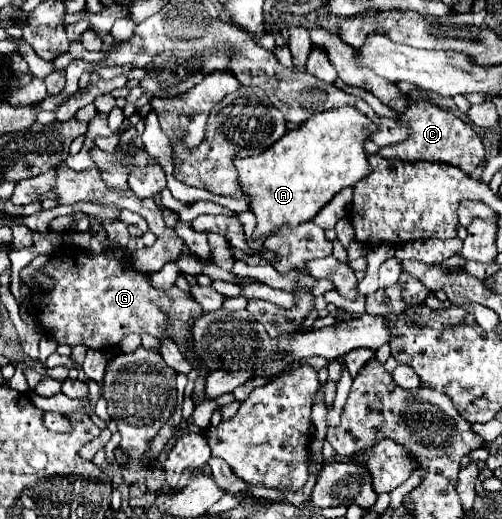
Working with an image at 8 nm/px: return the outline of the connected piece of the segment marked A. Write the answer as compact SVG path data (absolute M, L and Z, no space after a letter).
M340 107L332 111L324 111L320 115L314 115L308 119L308 123L302 123L298 129L288 131L280 143L274 143L264 151L262 155L252 157L236 157L234 165L238 169L238 183L242 193L248 197L250 211L256 215L256 229L252 233L252 239L266 239L272 235L274 229L284 227L298 227L302 223L312 221L324 205L332 201L336 193L340 193L344 187L354 187L364 175L370 171L370 163L366 159L366 151L362 149L362 143L376 131L378 127L370 123L360 111L352 107Z

